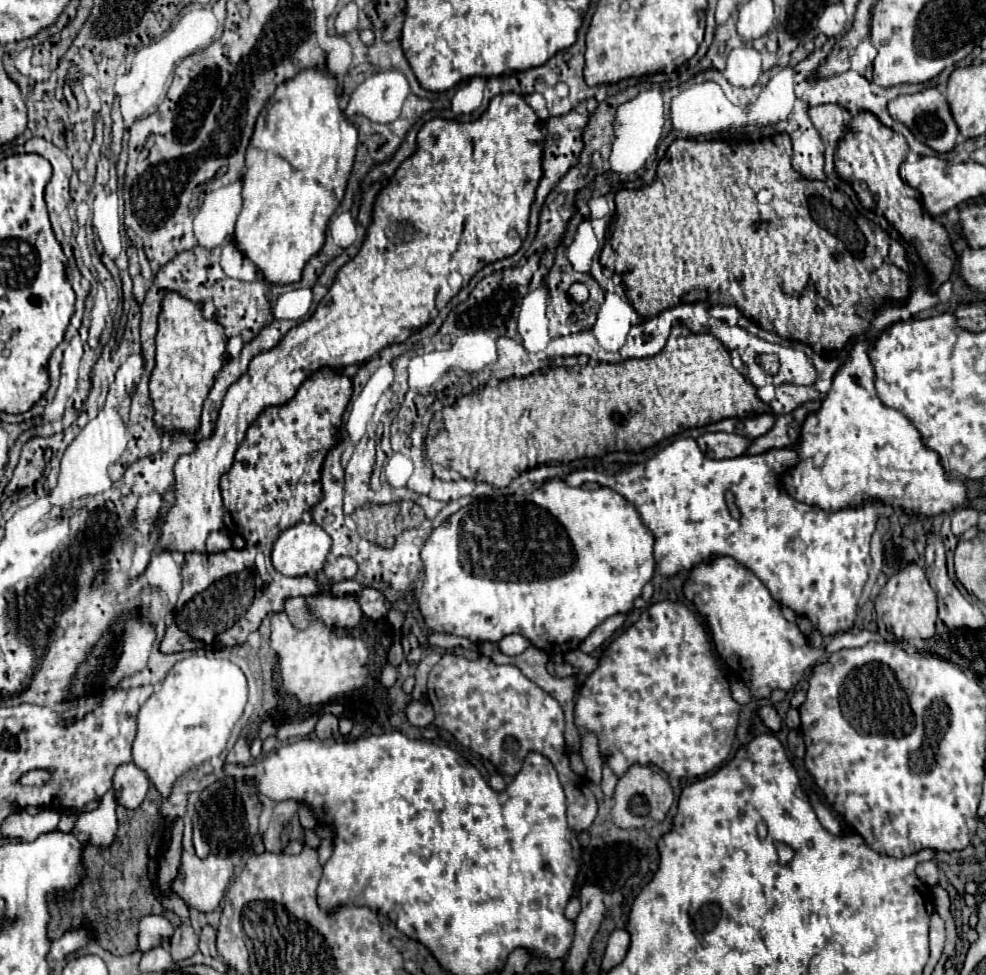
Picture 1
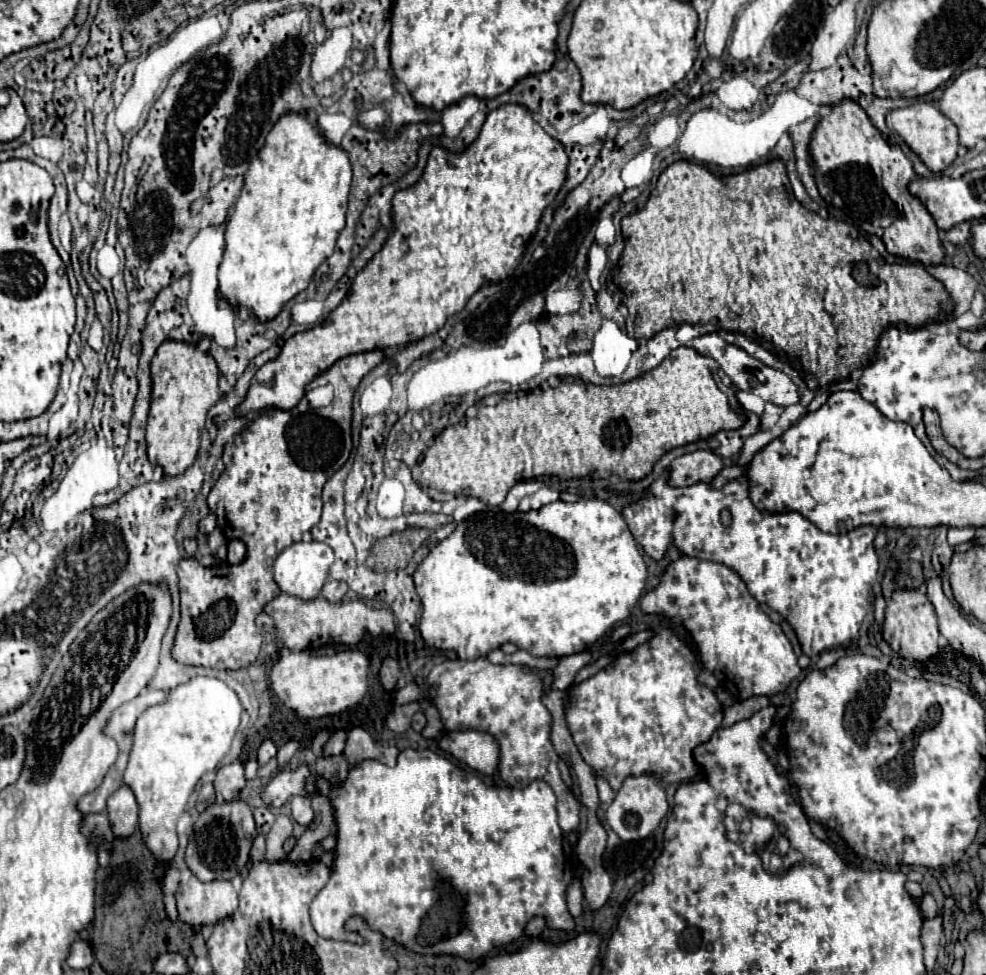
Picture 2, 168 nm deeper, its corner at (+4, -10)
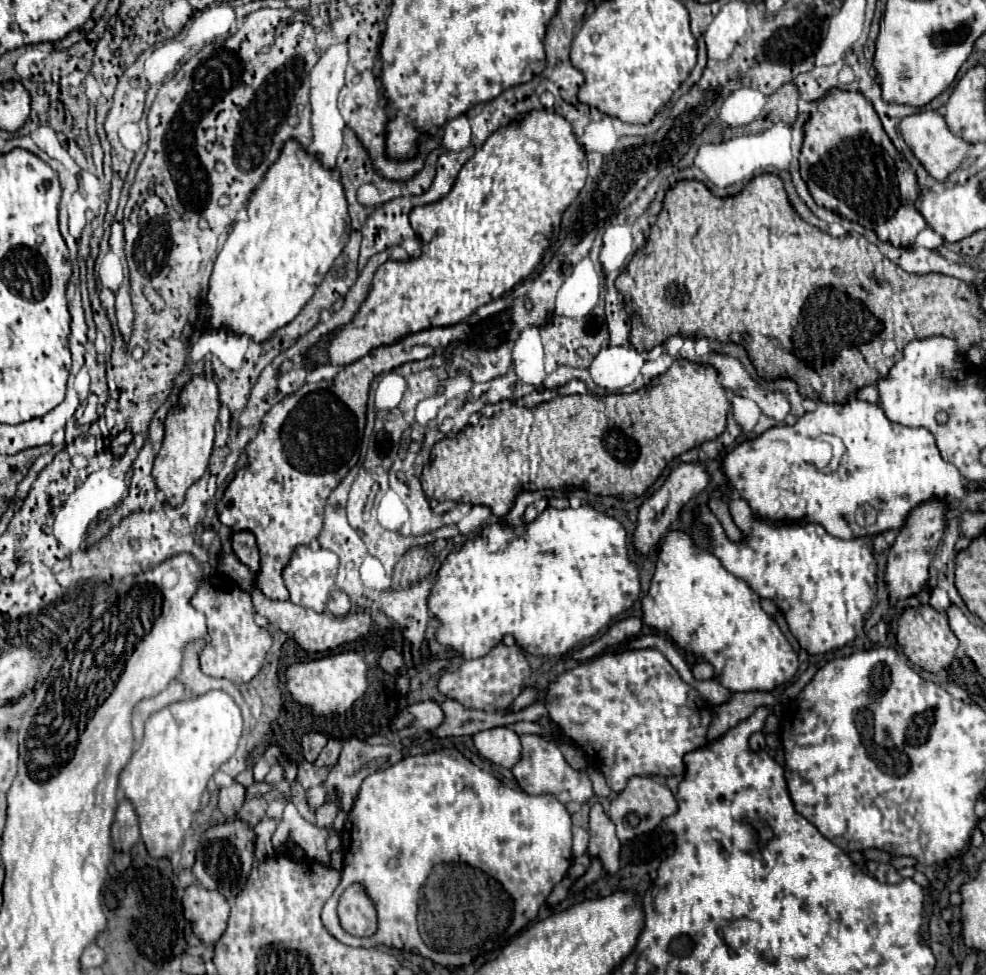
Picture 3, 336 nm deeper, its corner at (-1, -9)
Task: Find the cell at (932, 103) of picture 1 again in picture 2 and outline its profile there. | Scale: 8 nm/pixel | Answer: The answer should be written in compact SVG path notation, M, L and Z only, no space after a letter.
M917 102L907 108L897 108L889 114L889 122L893 130L905 140L905 144L925 162L925 166L933 172L943 172L957 156L959 138L955 124L933 104L929 102Z

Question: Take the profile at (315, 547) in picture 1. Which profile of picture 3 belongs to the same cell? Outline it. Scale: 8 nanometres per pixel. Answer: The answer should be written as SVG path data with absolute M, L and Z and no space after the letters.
M298 547L292 553L292 559L288 563L288 567L284 569L284 581L286 587L290 591L290 601L294 605L300 607L308 607L314 609L318 613L322 613L326 609L326 601L330 597L330 591L334 587L334 579L336 579L336 571L338 571L338 555L326 549L310 549L310 547Z

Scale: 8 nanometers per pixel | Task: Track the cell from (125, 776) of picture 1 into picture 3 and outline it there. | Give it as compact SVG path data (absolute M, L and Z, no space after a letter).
M128 799L120 801L116 809L116 817L112 823L112 845L114 851L128 853L140 839L140 827L138 827L138 817Z

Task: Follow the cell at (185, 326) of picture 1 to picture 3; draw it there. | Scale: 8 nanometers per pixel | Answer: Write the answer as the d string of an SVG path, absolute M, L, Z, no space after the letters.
M204 375L194 377L184 391L180 393L180 403L170 411L166 419L166 433L162 441L162 449L156 455L152 477L158 489L166 495L168 505L178 507L184 501L184 495L190 485L194 485L208 469L208 459L214 447L214 425L218 417L220 401L218 387L214 379L206 379Z

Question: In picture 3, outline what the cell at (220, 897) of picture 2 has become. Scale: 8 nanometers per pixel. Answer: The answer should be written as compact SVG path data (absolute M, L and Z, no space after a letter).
M192 885L184 891L182 905L184 917L192 923L194 935L204 945L212 945L222 937L230 915L230 905L218 891Z

